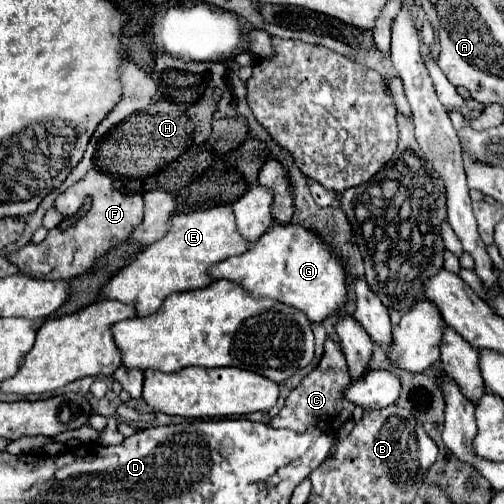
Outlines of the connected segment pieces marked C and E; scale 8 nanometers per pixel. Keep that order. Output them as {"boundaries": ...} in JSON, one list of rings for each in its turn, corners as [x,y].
{"boundaries":[[[[329,338],[325,340],[325,352],[321,362],[301,380],[301,384],[291,390],[291,394],[285,400],[285,406],[281,412],[269,422],[271,428],[287,428],[297,434],[303,434],[307,428],[317,426],[327,434],[337,434],[341,424],[345,424],[353,416],[353,404],[341,400],[341,392],[349,386],[351,376],[345,364],[345,356],[339,348],[339,344],[331,342]]],[[[215,206],[201,212],[177,214],[171,220],[171,230],[137,258],[111,276],[101,288],[99,300],[119,300],[135,306],[137,316],[149,316],[161,308],[163,300],[175,292],[189,292],[211,284],[207,268],[229,256],[247,250],[247,242],[235,230],[235,216],[229,206]]]]}

